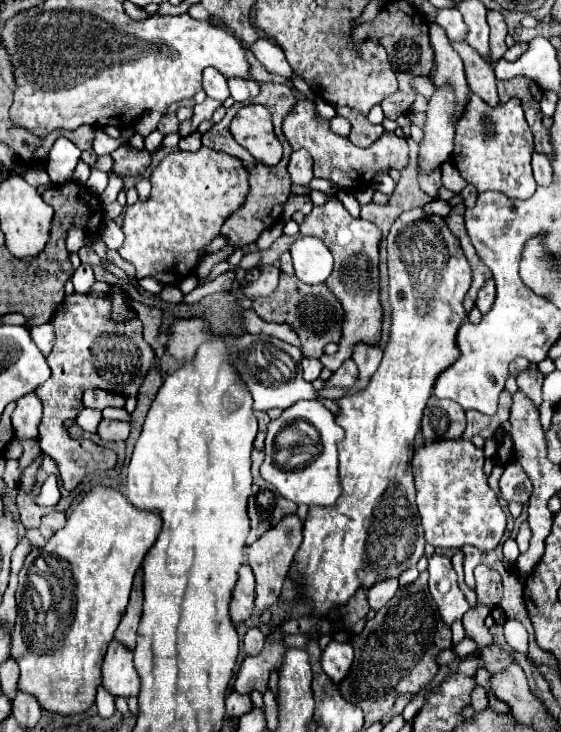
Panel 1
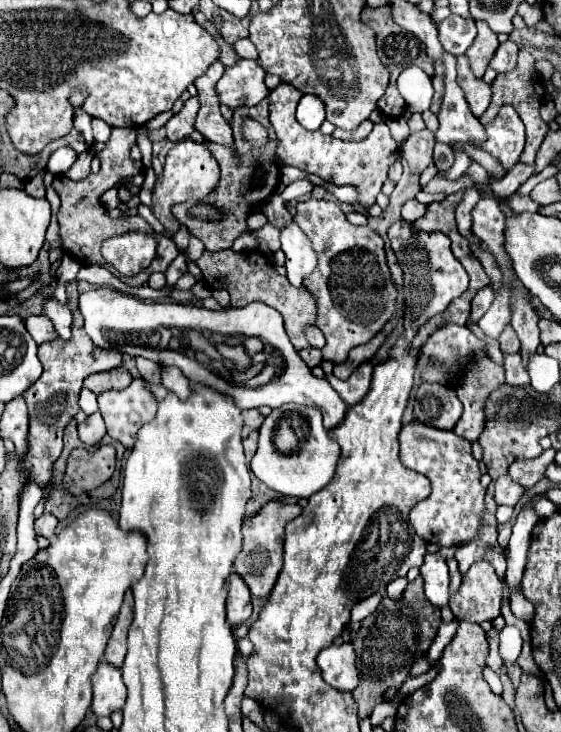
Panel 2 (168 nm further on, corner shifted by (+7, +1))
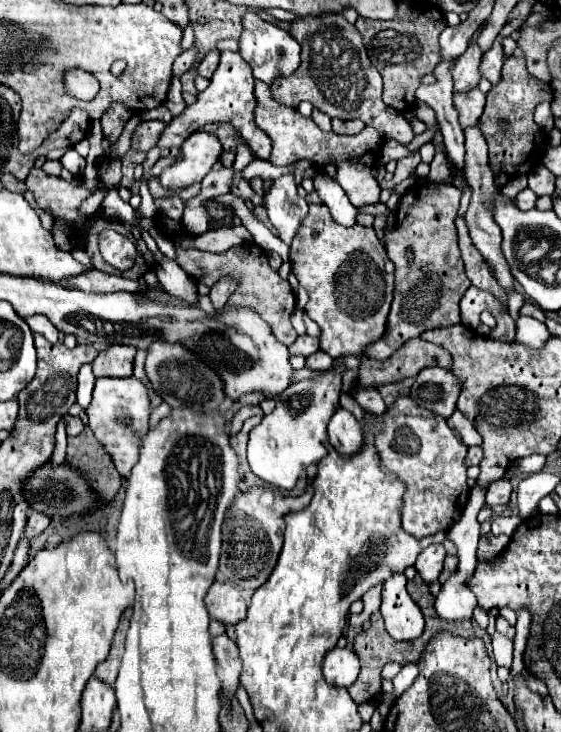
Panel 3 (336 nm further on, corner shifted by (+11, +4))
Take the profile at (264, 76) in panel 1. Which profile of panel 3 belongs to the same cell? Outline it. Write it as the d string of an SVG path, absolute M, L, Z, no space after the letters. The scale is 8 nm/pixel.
M191 47L187 53L181 53L181 55L175 59L175 63L173 63L173 73L175 73L175 77L183 75L189 67L195 65L197 53L199 53L199 49L197 49L197 47Z

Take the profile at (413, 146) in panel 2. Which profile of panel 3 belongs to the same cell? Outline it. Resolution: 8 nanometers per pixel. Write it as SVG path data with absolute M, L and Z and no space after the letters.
M341 13L297 17L295 21L289 21L289 33L301 45L301 65L293 75L277 77L271 83L277 101L287 107L297 107L299 101L311 101L331 119L339 117L347 121L359 117L367 125L381 129L385 139L397 139L401 145L409 145L415 139L405 117L383 103L381 75L367 57L361 33Z

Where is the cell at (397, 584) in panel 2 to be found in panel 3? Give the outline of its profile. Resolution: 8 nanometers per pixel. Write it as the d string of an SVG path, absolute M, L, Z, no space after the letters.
M401 573L391 575L383 583L381 615L389 635L397 641L415 639L423 633L425 619L419 605L407 593L407 579Z

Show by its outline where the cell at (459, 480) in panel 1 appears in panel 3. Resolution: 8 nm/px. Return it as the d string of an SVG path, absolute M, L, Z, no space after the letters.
M399 397L393 407L385 411L385 425L381 427L381 433L377 433L377 451L381 455L383 469L391 469L407 483L405 493L405 505L401 511L401 525L407 533L415 535L417 539L435 535L439 531L449 531L463 513L463 507L469 499L469 485L467 485L467 445L449 429L447 421L443 417L437 417L429 413L427 409L421 409L415 405L409 397Z

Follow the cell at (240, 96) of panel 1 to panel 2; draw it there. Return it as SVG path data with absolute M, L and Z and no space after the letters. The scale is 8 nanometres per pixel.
M237 60L233 66L225 68L225 74L215 86L219 102L229 106L231 110L239 106L259 104L269 94L263 78L265 72L255 60Z

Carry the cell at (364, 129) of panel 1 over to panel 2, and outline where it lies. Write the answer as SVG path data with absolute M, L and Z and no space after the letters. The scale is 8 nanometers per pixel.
M365 120L365 122L361 122L355 130L349 132L349 140L363 140L363 138L369 136L371 130L373 130L373 122L371 122L371 120Z

